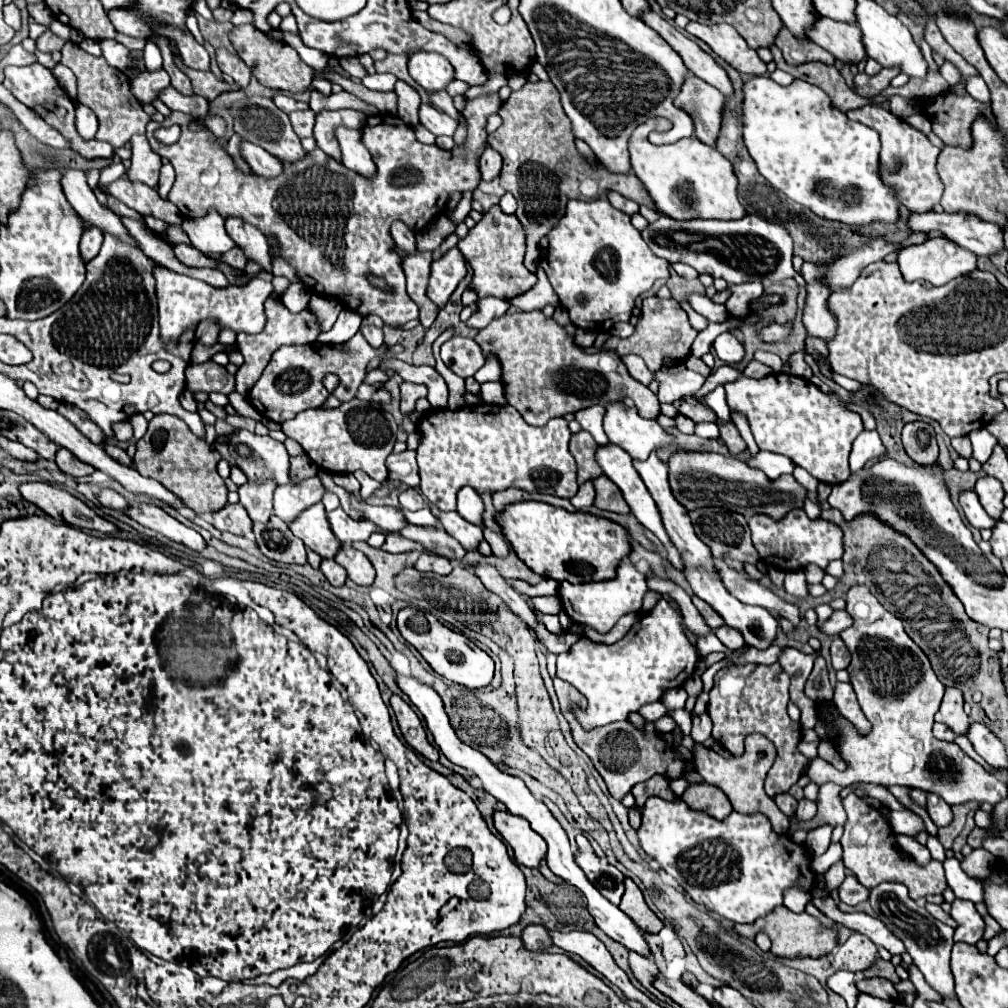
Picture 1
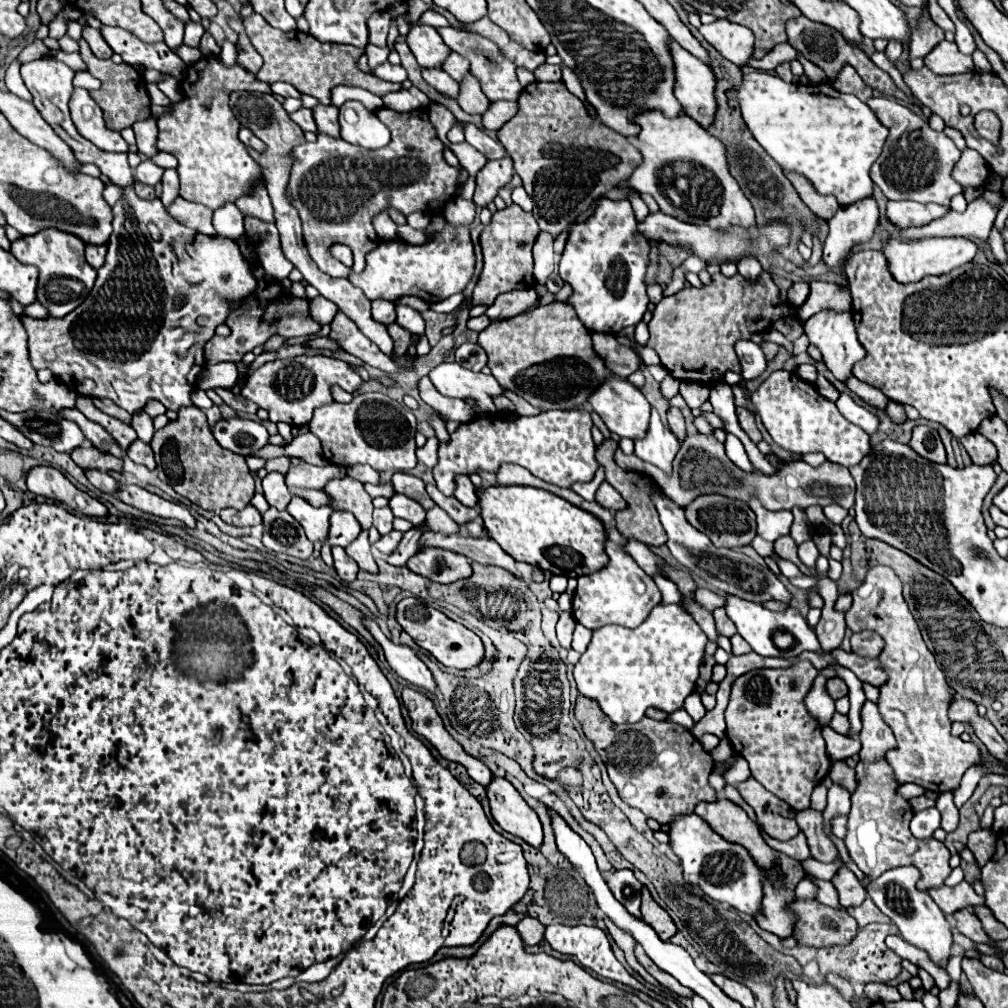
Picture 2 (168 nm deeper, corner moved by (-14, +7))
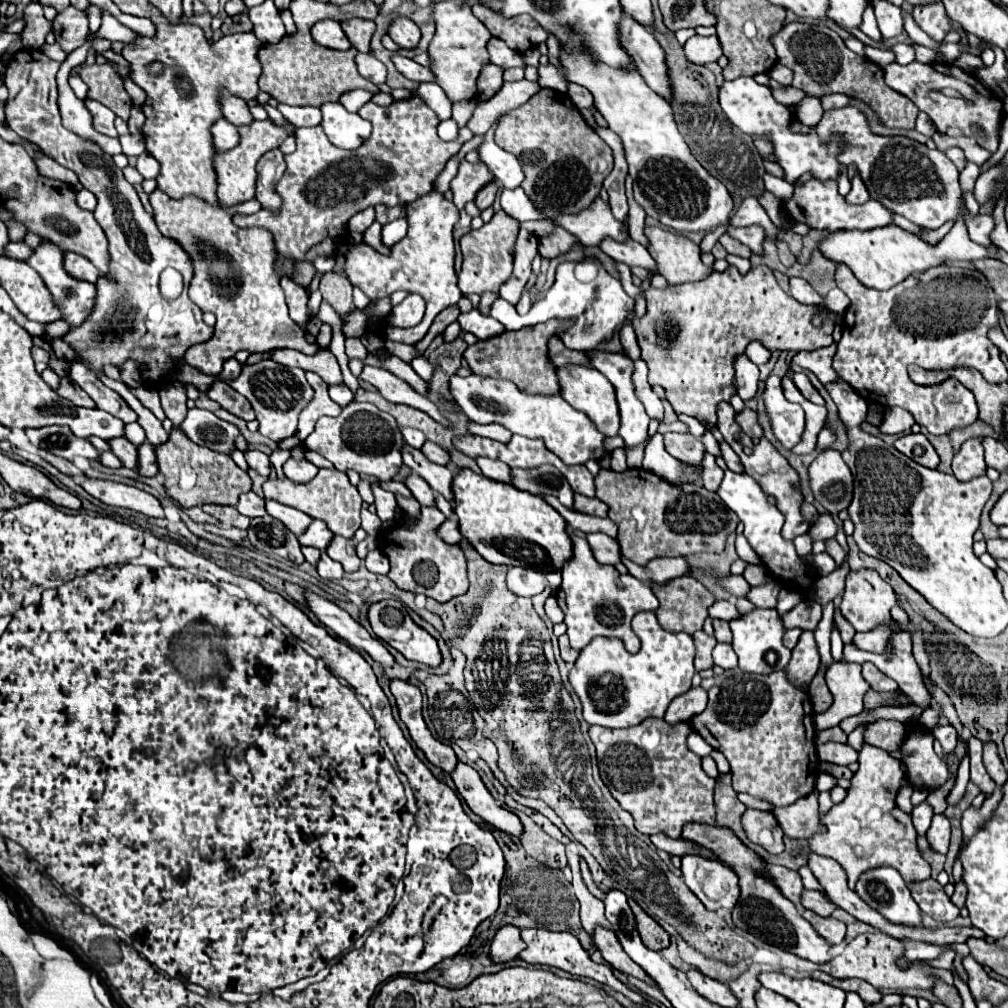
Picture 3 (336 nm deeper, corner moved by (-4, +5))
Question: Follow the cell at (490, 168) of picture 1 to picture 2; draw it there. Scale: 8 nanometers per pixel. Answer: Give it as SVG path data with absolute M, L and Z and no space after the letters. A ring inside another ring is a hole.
M506 155L504 159L488 161L476 175L476 193L474 203L476 207L486 207L496 197L498 189L512 181L512 159Z

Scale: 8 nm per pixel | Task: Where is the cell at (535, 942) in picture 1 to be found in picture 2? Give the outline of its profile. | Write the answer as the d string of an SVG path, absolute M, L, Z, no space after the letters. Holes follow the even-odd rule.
M524 917L516 929L520 931L520 937L526 945L536 945L544 939L544 925L534 917Z

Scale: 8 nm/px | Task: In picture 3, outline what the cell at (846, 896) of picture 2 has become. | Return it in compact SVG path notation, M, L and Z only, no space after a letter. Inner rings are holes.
M804 889L800 903L802 903L804 909L814 911L814 913L818 913L820 917L830 917L830 913L836 909L836 905L834 905L832 901L828 901L822 893L818 893L818 891L808 891L808 889Z

